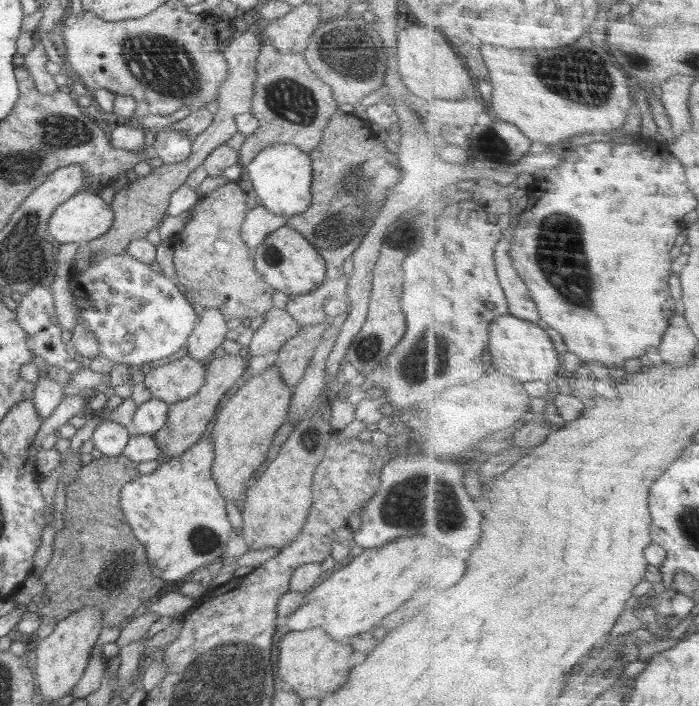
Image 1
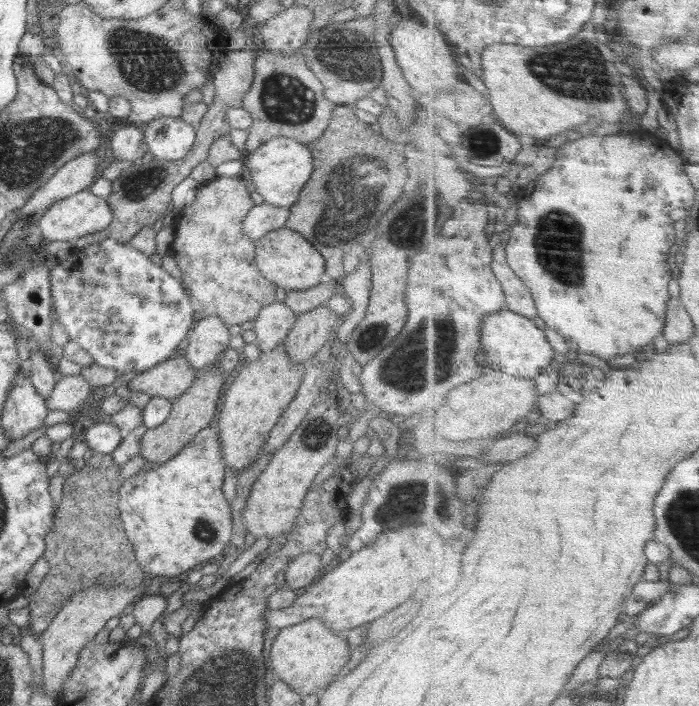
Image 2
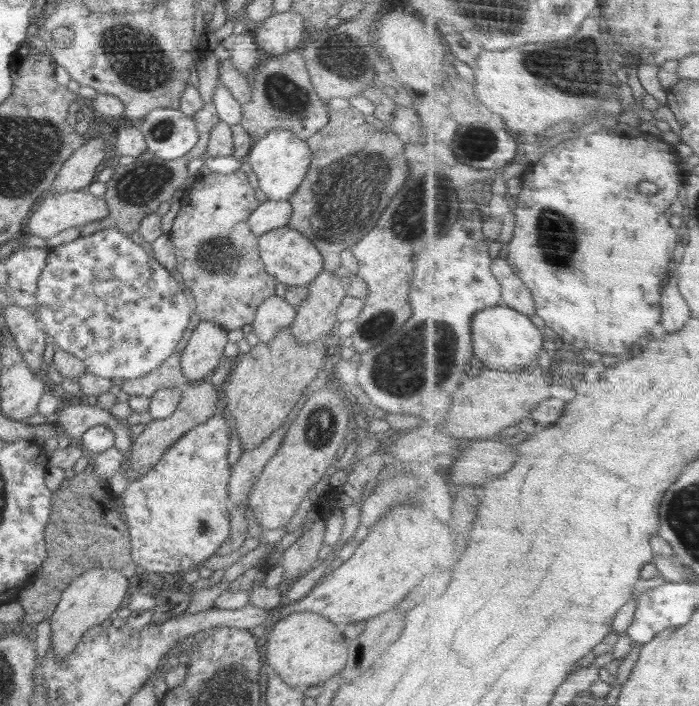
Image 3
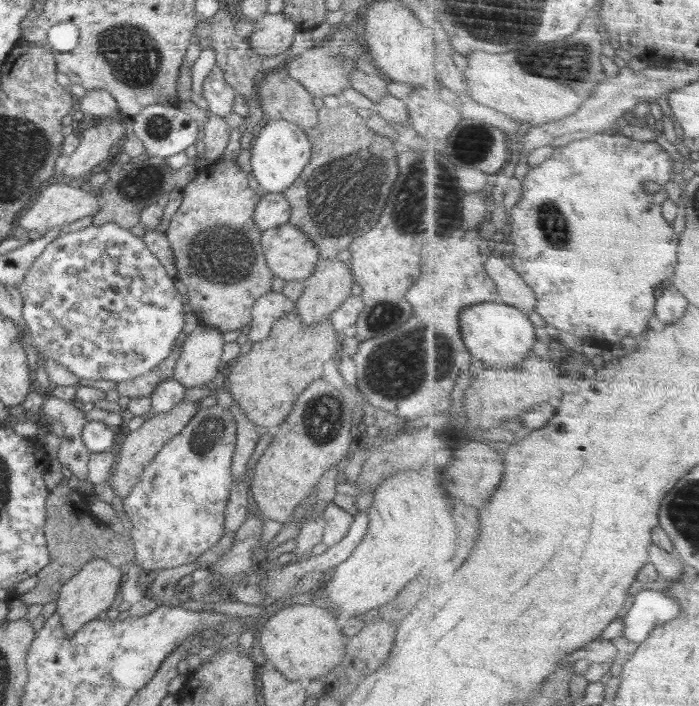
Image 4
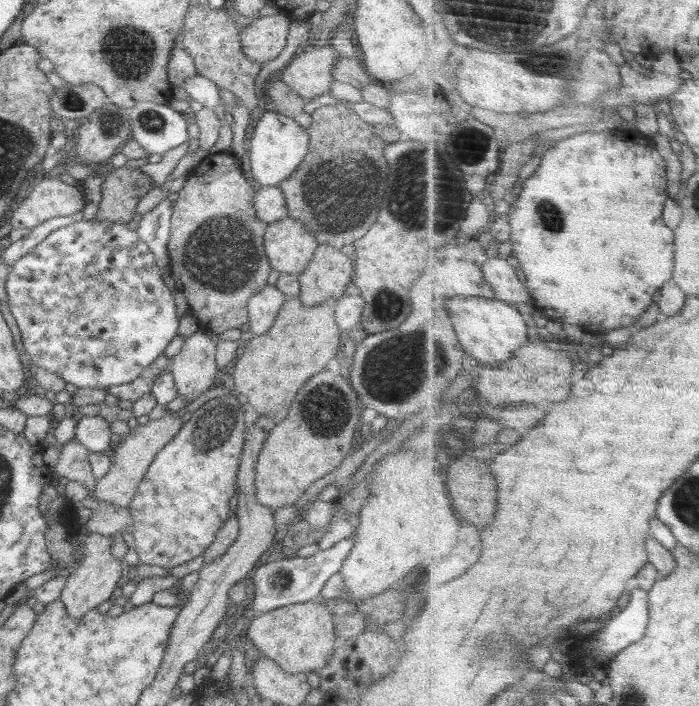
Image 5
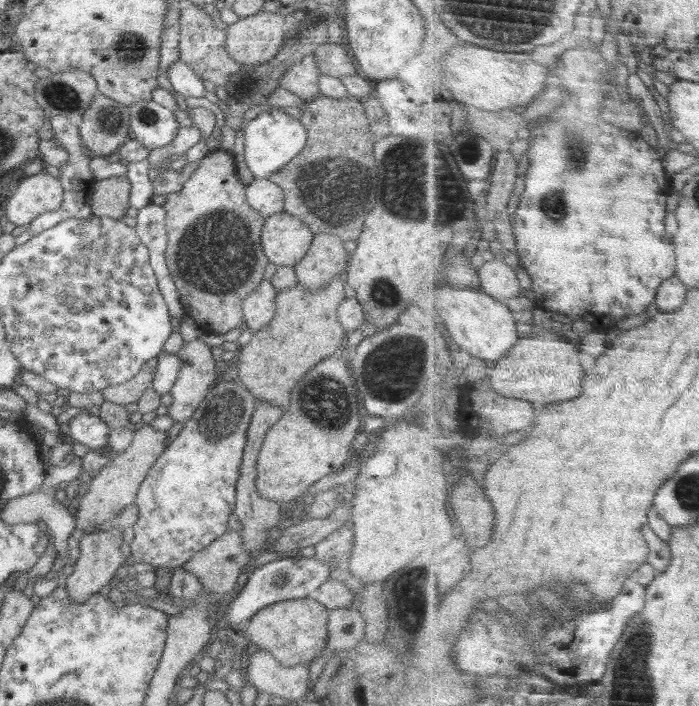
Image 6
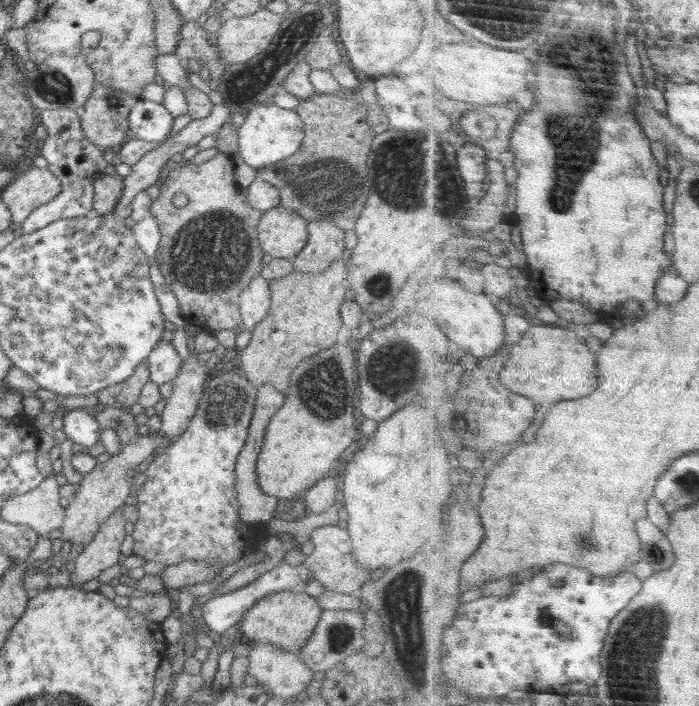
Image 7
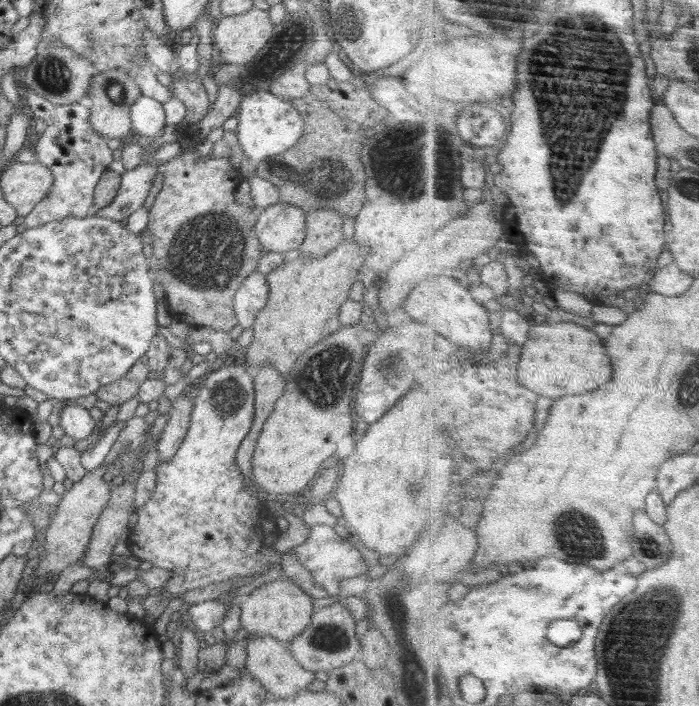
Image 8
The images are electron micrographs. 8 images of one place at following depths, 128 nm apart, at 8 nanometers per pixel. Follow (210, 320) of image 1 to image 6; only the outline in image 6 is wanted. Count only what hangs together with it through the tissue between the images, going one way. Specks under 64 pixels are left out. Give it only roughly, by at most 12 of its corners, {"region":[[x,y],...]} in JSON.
{"region":[[197,338],[177,353],[167,414],[185,423],[214,385],[216,360]]}

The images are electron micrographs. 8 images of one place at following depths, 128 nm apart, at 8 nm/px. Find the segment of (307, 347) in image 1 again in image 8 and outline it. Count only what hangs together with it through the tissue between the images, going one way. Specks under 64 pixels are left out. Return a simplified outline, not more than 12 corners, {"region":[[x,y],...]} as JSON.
{"region":[[311,210],[298,248],[322,258],[342,242],[342,214]]}

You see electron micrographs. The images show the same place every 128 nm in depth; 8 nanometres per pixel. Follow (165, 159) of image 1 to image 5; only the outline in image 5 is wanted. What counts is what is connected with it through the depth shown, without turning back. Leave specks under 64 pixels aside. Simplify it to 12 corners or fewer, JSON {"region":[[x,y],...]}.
{"region":[[167,104],[129,110],[131,136],[151,154],[188,142],[187,119]]}

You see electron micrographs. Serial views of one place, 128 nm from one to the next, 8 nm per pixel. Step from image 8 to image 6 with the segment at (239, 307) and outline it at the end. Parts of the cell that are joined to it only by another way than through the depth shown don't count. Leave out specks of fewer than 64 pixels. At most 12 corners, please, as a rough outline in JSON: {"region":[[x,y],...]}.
{"region":[[268,280],[244,299],[244,322],[255,332],[276,316]]}

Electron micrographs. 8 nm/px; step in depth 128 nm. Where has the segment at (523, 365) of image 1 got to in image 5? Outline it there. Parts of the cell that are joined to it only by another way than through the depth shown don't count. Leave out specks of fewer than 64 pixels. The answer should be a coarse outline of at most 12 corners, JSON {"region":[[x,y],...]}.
{"region":[[454,298],[462,346],[495,366],[530,340],[516,304]]}

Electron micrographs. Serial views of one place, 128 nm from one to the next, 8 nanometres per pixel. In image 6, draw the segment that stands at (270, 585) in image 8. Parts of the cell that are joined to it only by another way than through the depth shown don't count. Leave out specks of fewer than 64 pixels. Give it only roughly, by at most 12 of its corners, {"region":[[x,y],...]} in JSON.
{"region":[[312,596],[266,605],[245,623],[251,648],[284,666],[319,657],[329,609]]}

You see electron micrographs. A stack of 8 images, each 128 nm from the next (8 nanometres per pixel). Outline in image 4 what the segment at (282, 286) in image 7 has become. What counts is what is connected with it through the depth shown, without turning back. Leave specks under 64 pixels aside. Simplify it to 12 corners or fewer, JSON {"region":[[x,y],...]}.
{"region":[[290,312],[229,364],[227,391],[261,433],[322,378],[341,336]]}

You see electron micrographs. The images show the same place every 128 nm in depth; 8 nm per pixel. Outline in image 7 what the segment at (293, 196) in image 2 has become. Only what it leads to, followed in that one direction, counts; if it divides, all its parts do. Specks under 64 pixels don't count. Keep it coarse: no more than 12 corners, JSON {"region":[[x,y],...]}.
{"region":[[251,106],[237,155],[256,170],[291,157],[305,137],[296,109]]}

